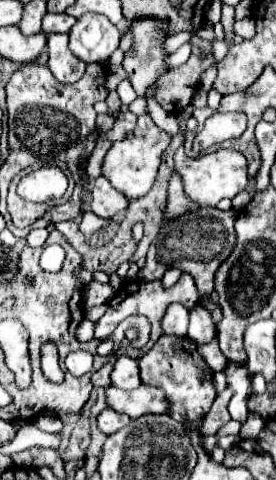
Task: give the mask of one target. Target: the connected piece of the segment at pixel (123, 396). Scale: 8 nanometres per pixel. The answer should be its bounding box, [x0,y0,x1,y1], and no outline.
[105,385,169,419]

